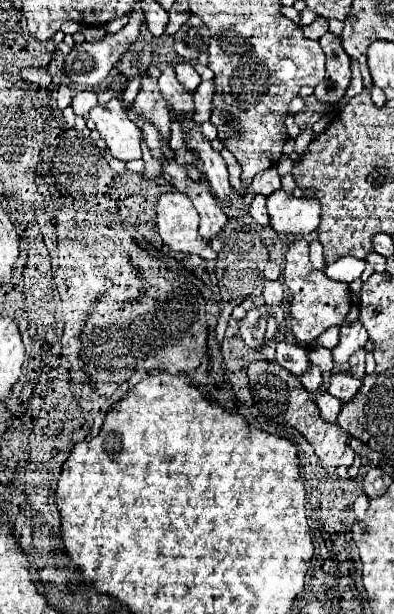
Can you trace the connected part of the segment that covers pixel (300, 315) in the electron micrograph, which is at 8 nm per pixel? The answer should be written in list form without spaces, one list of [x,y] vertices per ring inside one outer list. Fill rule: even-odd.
[[[293,240],[283,262],[283,282],[291,292],[291,330],[299,344],[307,346],[331,326],[343,326],[343,320],[351,308],[351,292],[347,282],[327,278],[323,270],[315,270],[309,262],[309,242]]]

